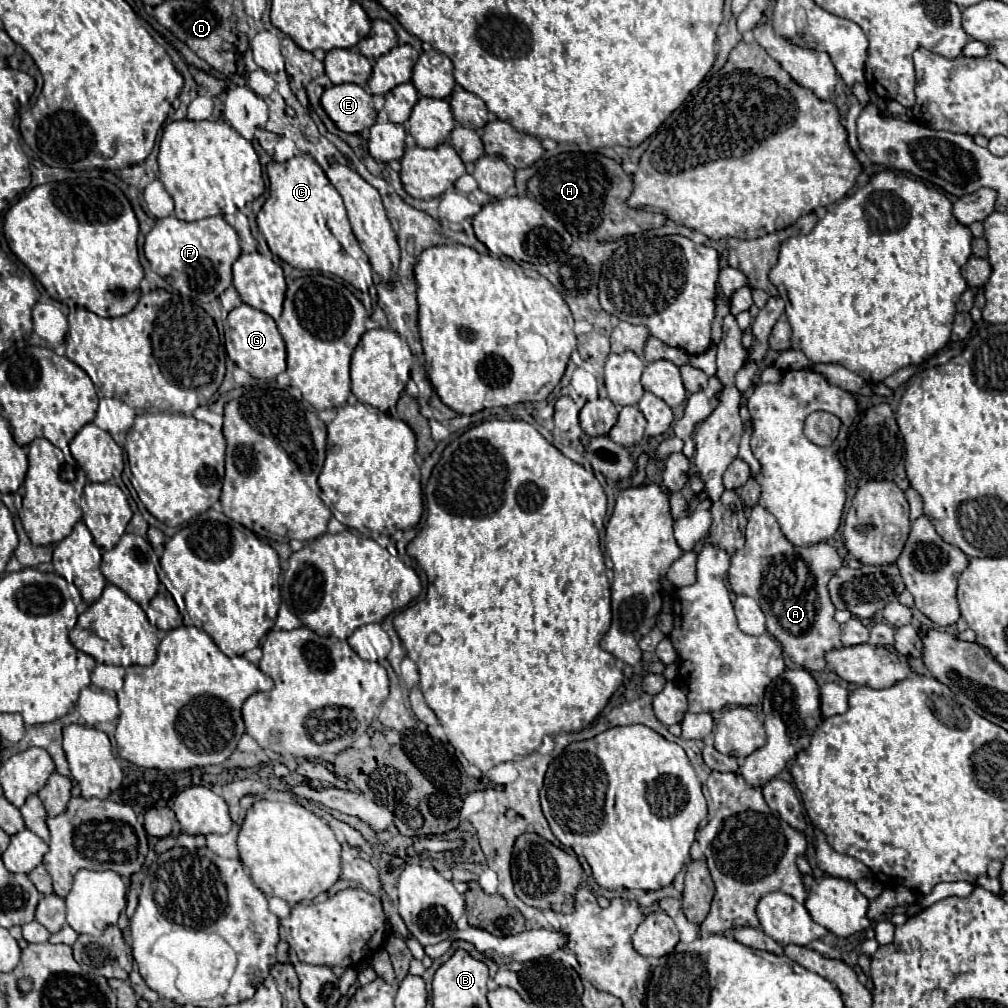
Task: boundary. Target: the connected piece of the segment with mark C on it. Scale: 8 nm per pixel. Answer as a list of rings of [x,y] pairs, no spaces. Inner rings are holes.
[[[306,153],[284,163],[270,161],[270,195],[262,205],[256,223],[274,255],[296,269],[314,269],[332,273],[362,292],[372,285],[372,269],[366,253],[360,249],[342,203],[340,193],[328,181],[322,167]]]

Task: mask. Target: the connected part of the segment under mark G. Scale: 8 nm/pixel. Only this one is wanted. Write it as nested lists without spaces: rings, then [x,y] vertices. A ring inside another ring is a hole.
[[[242,303],[240,307],[236,307],[228,313],[226,327],[224,327],[224,339],[228,357],[240,369],[248,371],[252,377],[256,377],[256,379],[274,379],[276,375],[286,371],[284,339],[278,333],[278,327],[276,327],[276,323],[270,315]]]

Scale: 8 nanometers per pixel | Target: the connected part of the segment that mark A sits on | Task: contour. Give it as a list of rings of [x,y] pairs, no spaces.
[[[756,505],[750,513],[748,527],[746,527],[746,545],[732,555],[732,563],[728,569],[728,581],[736,595],[748,595],[754,597],[760,605],[760,609],[766,615],[766,629],[770,635],[774,635],[780,643],[784,653],[800,667],[808,671],[822,671],[826,667],[824,655],[830,649],[840,649],[840,625],[834,621],[834,605],[828,597],[828,581],[830,577],[842,567],[842,559],[836,553],[836,549],[828,543],[816,543],[810,547],[796,547],[792,545],[784,533],[778,527],[778,521],[774,515],[770,515],[766,509]]]

